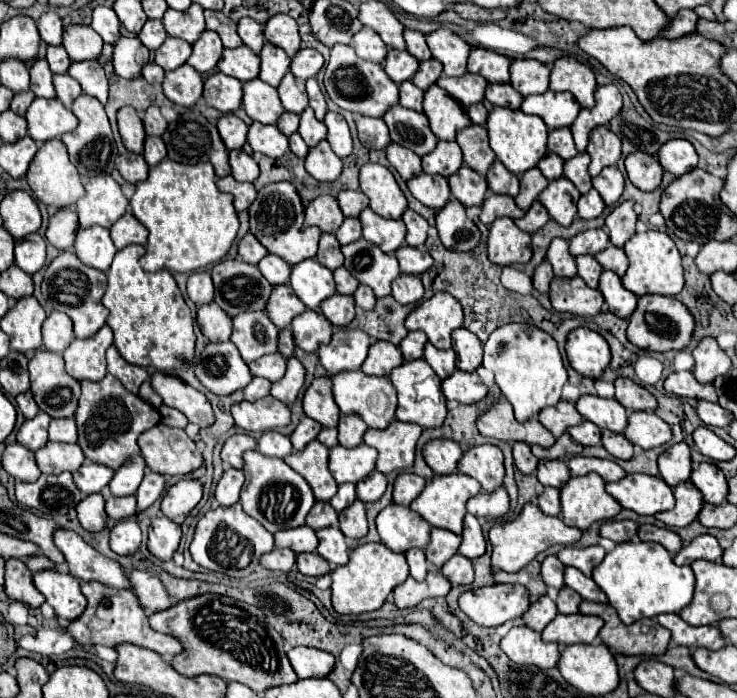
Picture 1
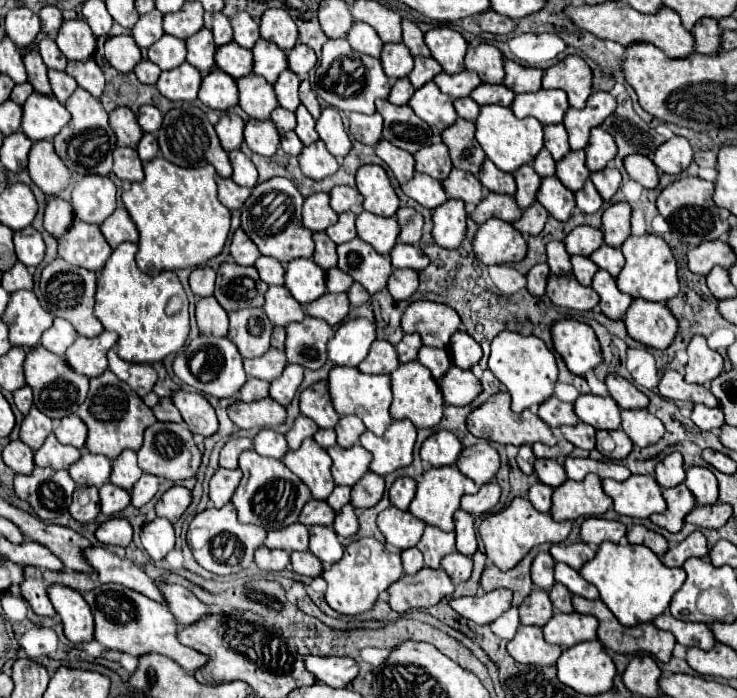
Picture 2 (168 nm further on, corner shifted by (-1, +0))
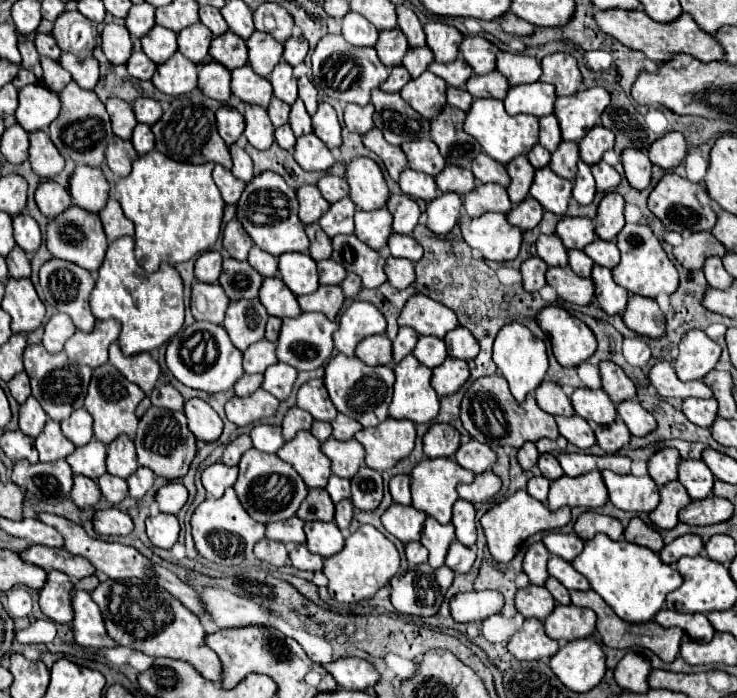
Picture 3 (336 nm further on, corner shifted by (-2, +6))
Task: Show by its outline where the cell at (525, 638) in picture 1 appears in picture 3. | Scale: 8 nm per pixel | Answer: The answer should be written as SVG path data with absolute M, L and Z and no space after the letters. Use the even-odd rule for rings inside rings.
M527 618L523 622L523 628L513 634L507 648L517 660L541 660L547 656L555 656L555 652L559 650L559 642L545 634L541 620Z

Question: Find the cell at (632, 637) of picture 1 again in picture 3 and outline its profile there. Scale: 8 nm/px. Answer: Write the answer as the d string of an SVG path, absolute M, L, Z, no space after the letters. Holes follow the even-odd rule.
M573 590L571 592L571 602L575 606L581 606L581 608L591 608L595 614L597 614L597 630L603 638L603 642L611 648L631 648L631 646L645 646L649 648L651 652L655 652L661 660L665 662L673 662L679 654L679 644L681 644L681 636L683 636L683 630L681 628L663 628L659 626L657 622L645 622L645 624L627 624L623 622L619 616L615 616L615 612L611 612L611 608L607 606L607 602L593 590L587 590L587 592L577 592Z

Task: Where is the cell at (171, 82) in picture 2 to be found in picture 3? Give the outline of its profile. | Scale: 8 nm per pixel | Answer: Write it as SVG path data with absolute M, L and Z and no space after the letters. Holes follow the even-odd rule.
M175 52L171 60L157 66L151 82L163 94L179 96L197 88L197 66L185 58L181 52Z

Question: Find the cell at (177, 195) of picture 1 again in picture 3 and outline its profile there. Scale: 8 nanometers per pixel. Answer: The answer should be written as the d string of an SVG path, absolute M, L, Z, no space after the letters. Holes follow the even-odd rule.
M151 150L139 156L133 172L115 184L125 216L135 222L135 254L147 272L157 272L161 262L187 262L217 242L225 202L211 178L213 166L211 162L201 166L173 162Z

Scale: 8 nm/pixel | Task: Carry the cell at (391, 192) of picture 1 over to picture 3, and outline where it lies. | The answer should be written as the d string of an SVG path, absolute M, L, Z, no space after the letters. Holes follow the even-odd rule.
M371 158L353 160L347 166L345 174L349 182L349 198L355 202L359 210L375 210L385 208L389 200L389 188L383 176L381 166Z

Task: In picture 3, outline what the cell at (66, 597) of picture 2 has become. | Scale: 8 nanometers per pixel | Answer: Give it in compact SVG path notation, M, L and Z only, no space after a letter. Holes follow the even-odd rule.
M75 590L71 592L71 606L73 606L73 636L79 646L85 648L107 648L115 646L115 640L111 640L105 632L105 624L101 618L101 612L97 604L91 600L89 592Z

